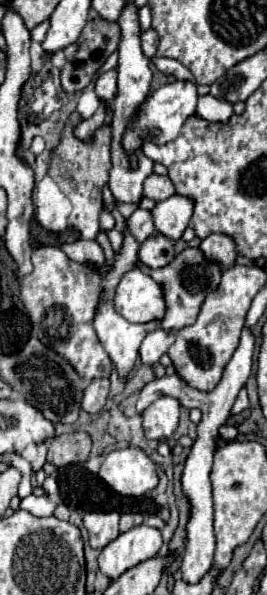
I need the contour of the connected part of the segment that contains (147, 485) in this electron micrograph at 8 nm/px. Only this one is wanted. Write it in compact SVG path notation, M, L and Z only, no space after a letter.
M139 447L111 451L101 463L99 477L125 497L141 497L157 487L157 467Z

